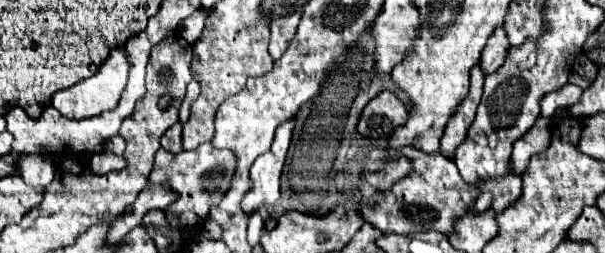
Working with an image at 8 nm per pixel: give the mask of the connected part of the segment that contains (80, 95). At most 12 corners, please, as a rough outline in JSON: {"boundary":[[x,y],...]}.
{"boundary":[[112,49],[96,75],[52,95],[72,119],[118,105],[130,61]]}

